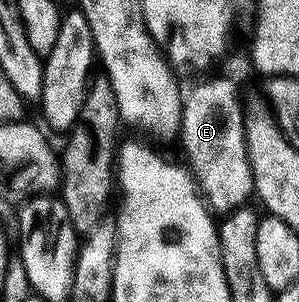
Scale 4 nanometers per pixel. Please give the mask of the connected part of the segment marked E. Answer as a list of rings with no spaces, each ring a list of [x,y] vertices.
[[[228,78],[210,79],[187,92],[181,106],[178,135],[188,159],[189,172],[205,204],[218,215],[241,208],[254,191],[245,149],[243,106],[237,89],[237,84]]]

